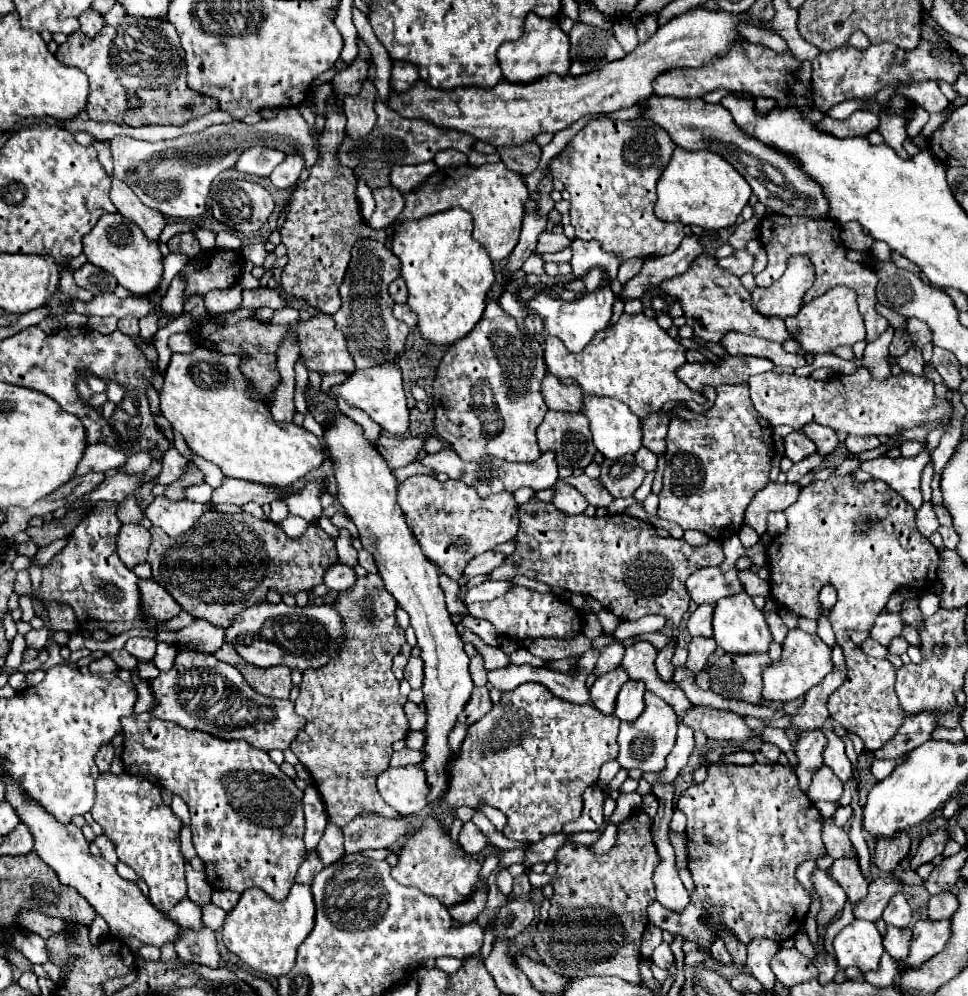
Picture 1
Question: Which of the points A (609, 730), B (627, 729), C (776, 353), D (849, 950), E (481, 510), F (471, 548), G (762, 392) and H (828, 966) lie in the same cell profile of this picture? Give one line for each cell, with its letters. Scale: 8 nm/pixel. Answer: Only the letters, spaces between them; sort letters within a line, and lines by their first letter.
A
B
C
D
E F
G
H

